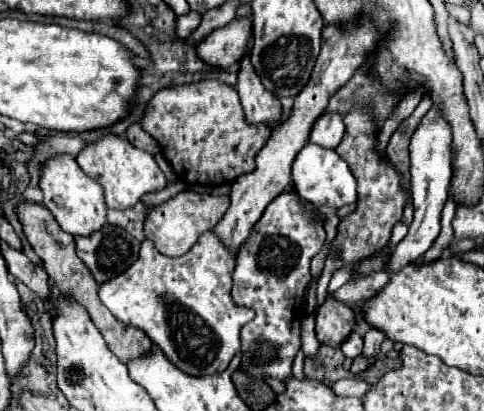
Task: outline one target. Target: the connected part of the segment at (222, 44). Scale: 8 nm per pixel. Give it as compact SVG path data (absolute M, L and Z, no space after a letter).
M247 18L233 20L213 30L197 44L197 56L215 68L229 68L249 52L251 22Z

